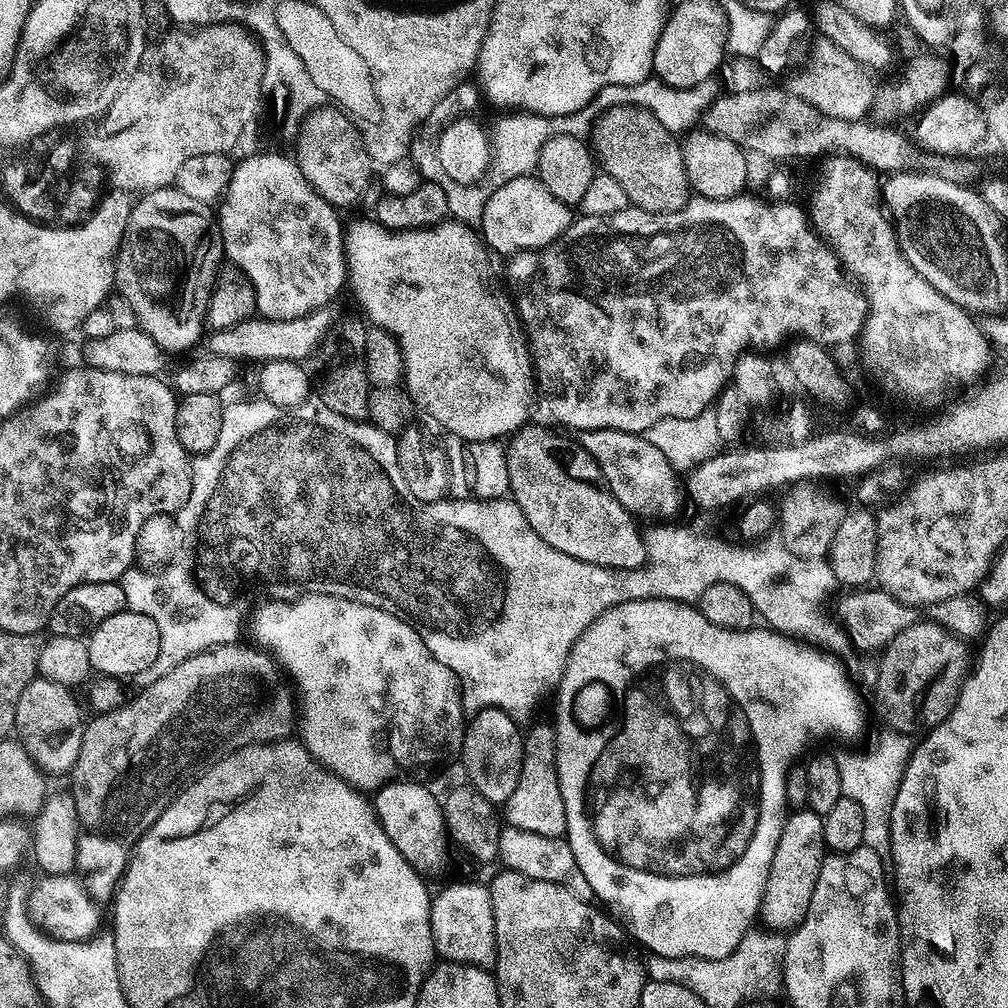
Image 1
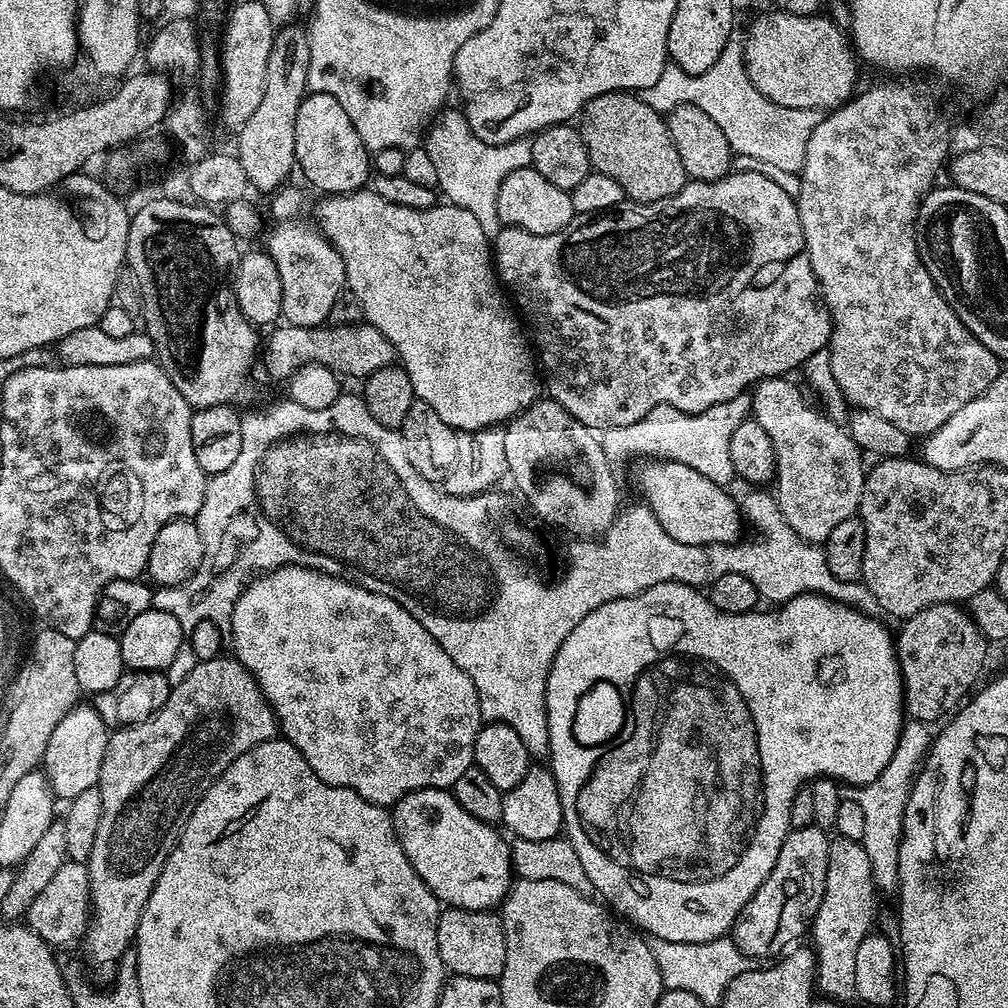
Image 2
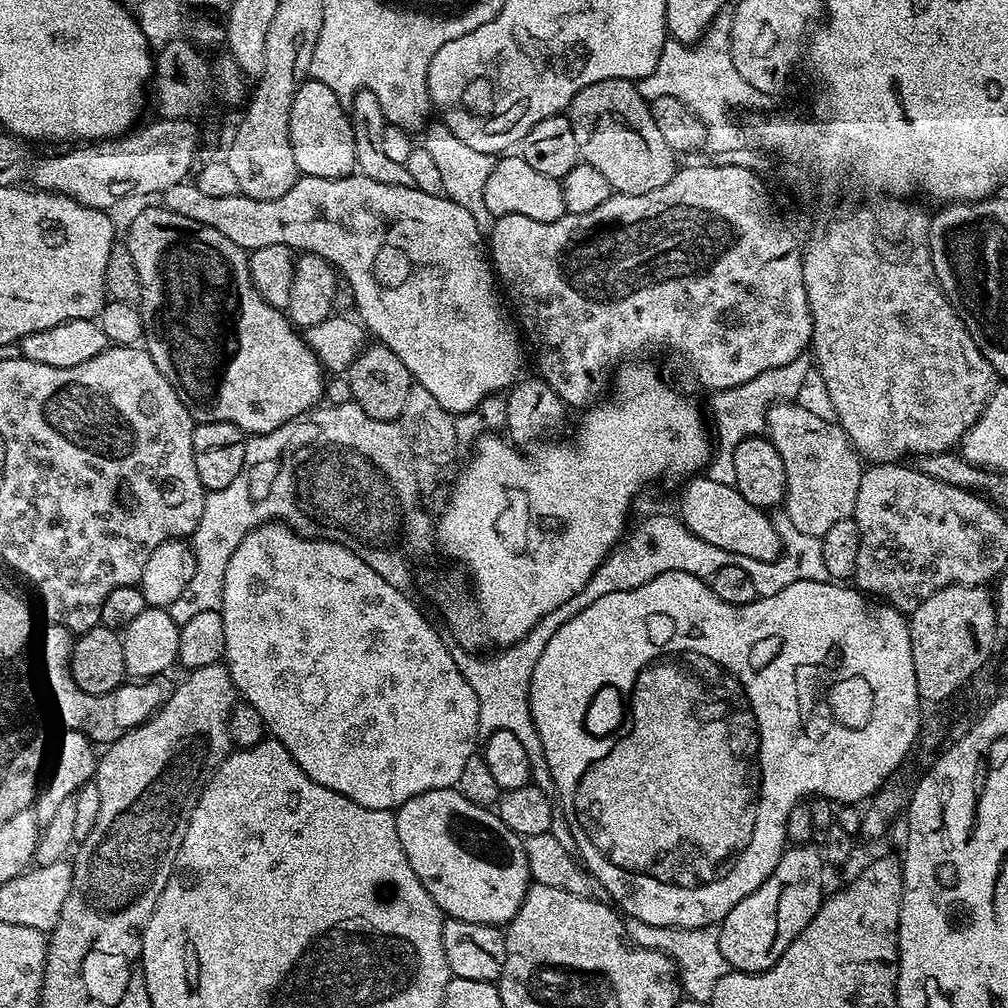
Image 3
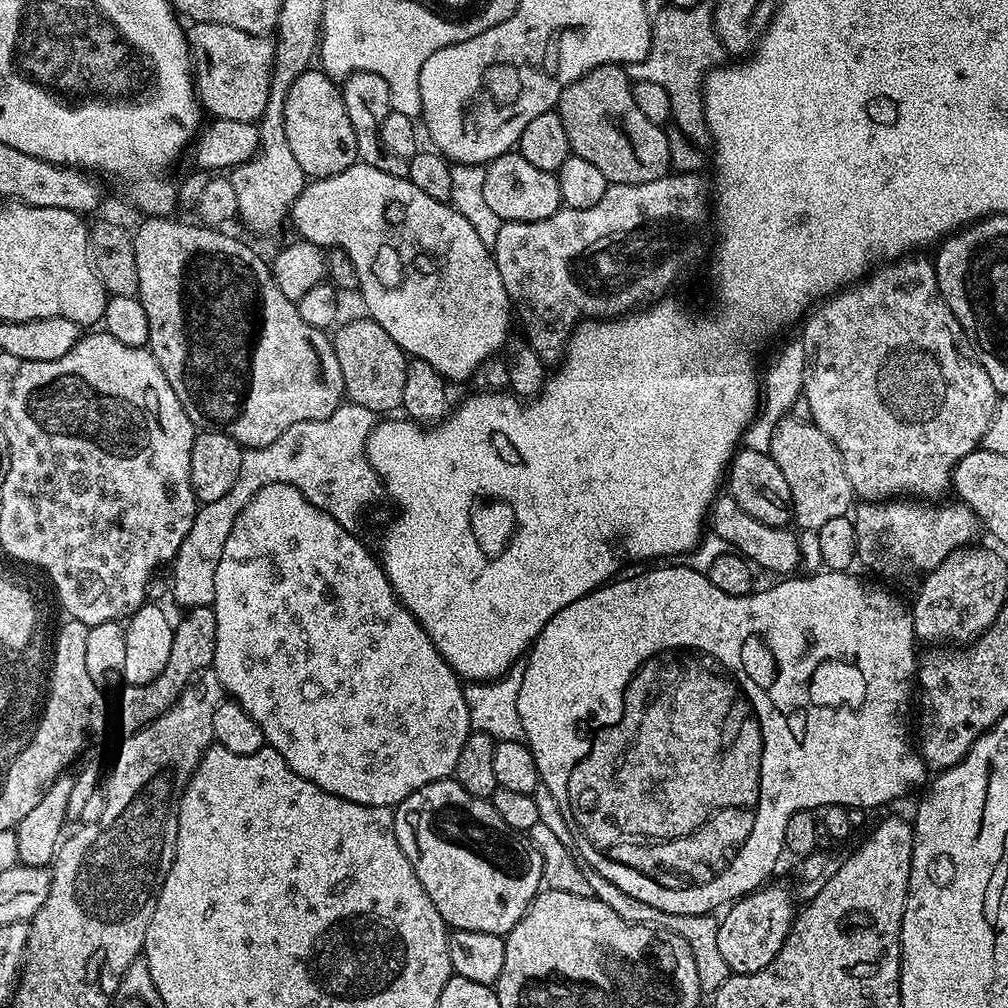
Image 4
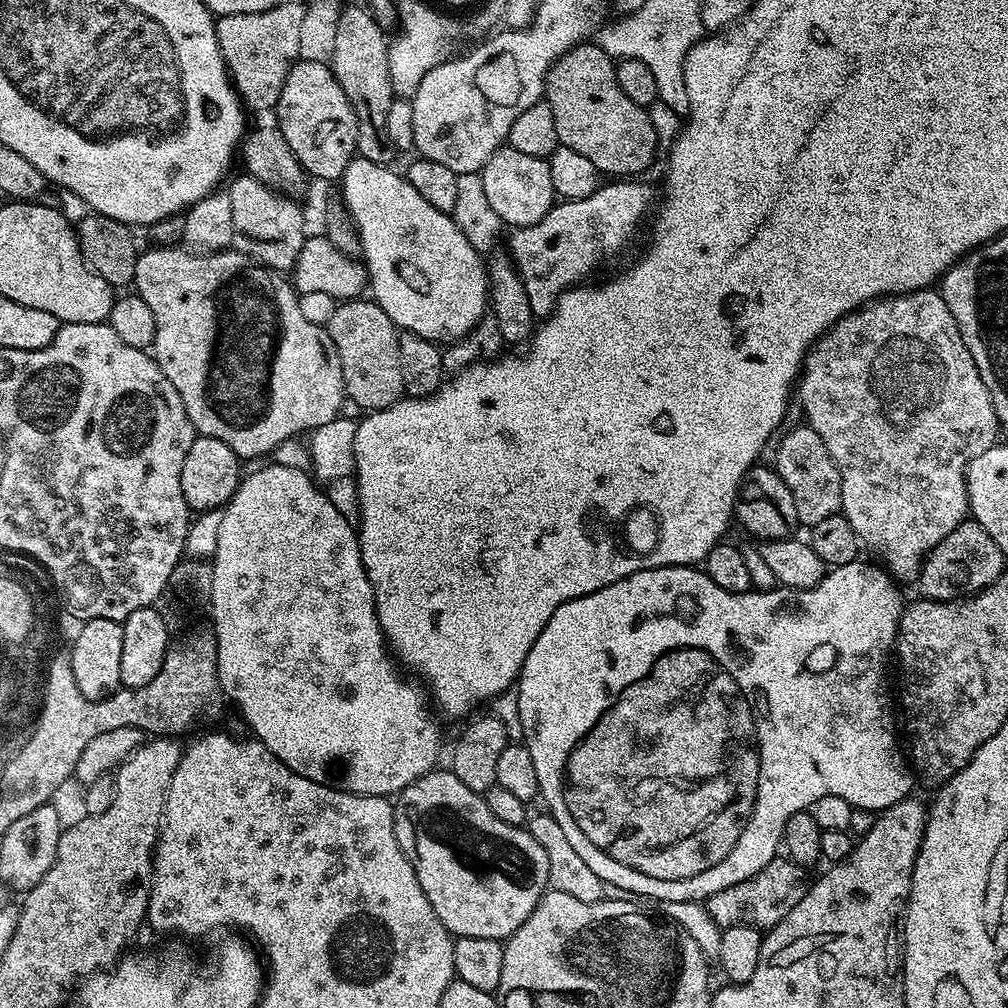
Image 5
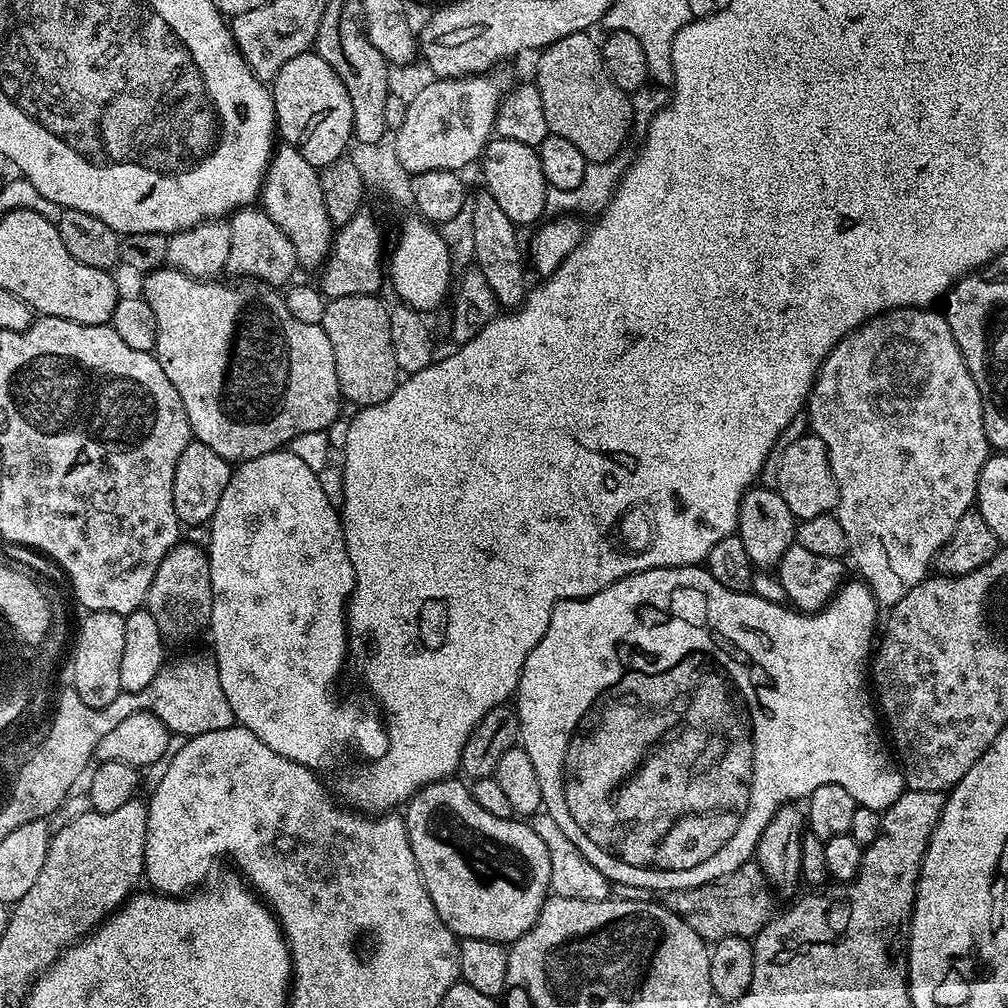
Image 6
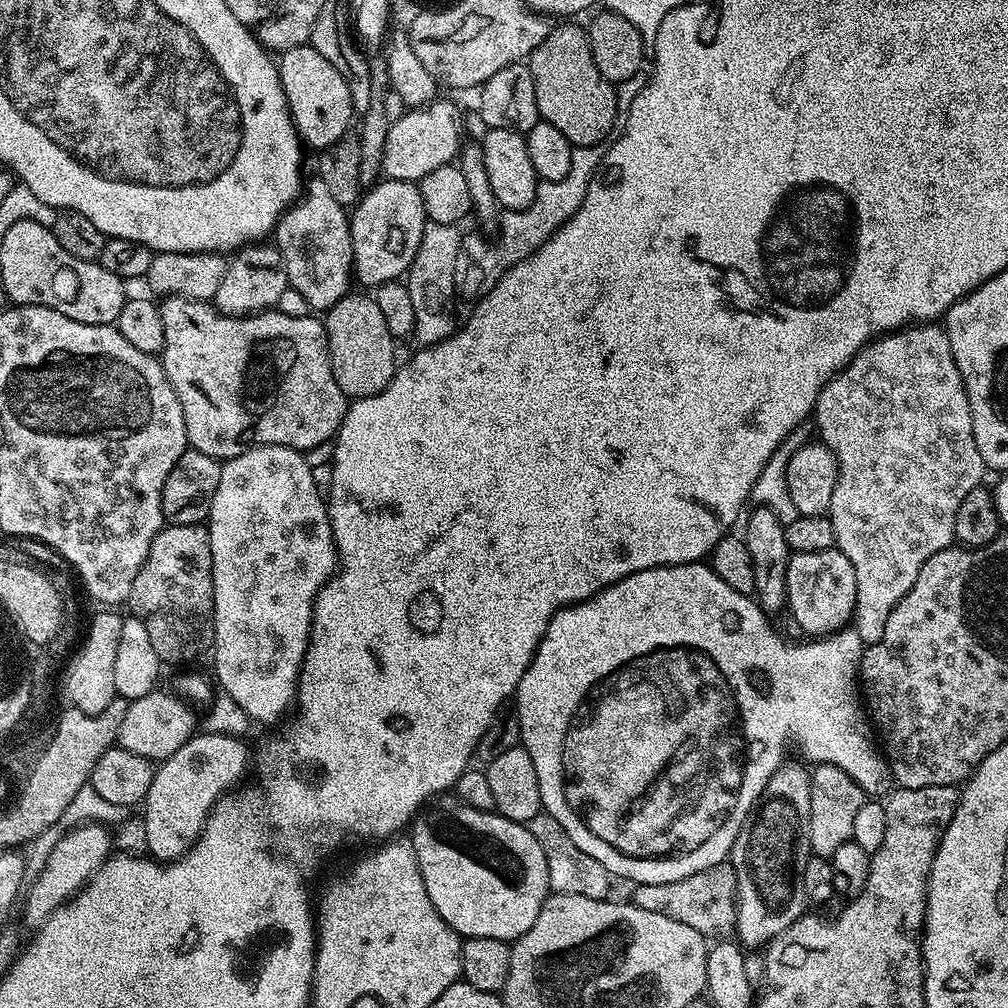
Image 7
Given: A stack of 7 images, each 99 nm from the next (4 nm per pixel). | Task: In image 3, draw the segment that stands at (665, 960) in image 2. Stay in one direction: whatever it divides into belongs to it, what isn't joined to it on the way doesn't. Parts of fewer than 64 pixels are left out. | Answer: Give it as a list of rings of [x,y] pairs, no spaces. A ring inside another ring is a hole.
[[[629,916],[624,920],[624,933],[638,946],[664,952],[672,959],[683,995],[689,1000],[697,1000],[707,1005],[714,994],[714,986],[718,986],[718,978],[722,978],[730,971],[719,945],[719,927],[663,928],[650,926],[638,918]]]

